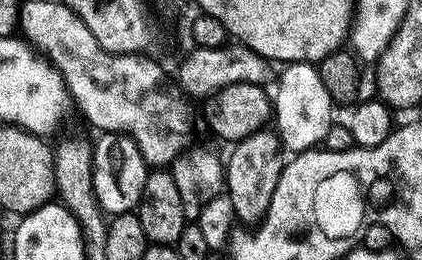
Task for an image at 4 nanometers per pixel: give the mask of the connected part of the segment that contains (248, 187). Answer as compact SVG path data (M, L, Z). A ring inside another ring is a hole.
M270 129L258 130L237 142L224 167L224 187L232 201L235 218L242 224L257 226L263 220L279 177L286 164L284 148L277 134Z

